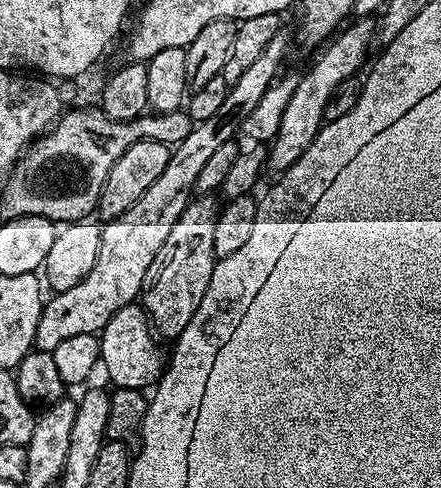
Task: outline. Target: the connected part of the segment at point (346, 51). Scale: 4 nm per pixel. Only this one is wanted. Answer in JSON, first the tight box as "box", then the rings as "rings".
{"box":[266,18,373,174],"rings":[[[359,18],[356,21],[356,24],[348,23],[318,53],[320,56],[316,58],[315,65],[307,73],[299,76],[297,90],[293,90],[293,98],[289,98],[289,106],[285,106],[285,114],[281,114],[279,133],[269,144],[266,167],[270,171],[272,168],[275,174],[286,172],[289,166],[293,166],[293,162],[297,162],[297,158],[301,158],[301,154],[305,154],[305,150],[309,150],[313,138],[325,123],[323,111],[325,102],[329,102],[329,94],[333,94],[333,90],[341,82],[352,79],[356,75],[355,71],[362,66],[363,59],[371,48],[371,40],[373,44],[373,24],[367,18]]]}

